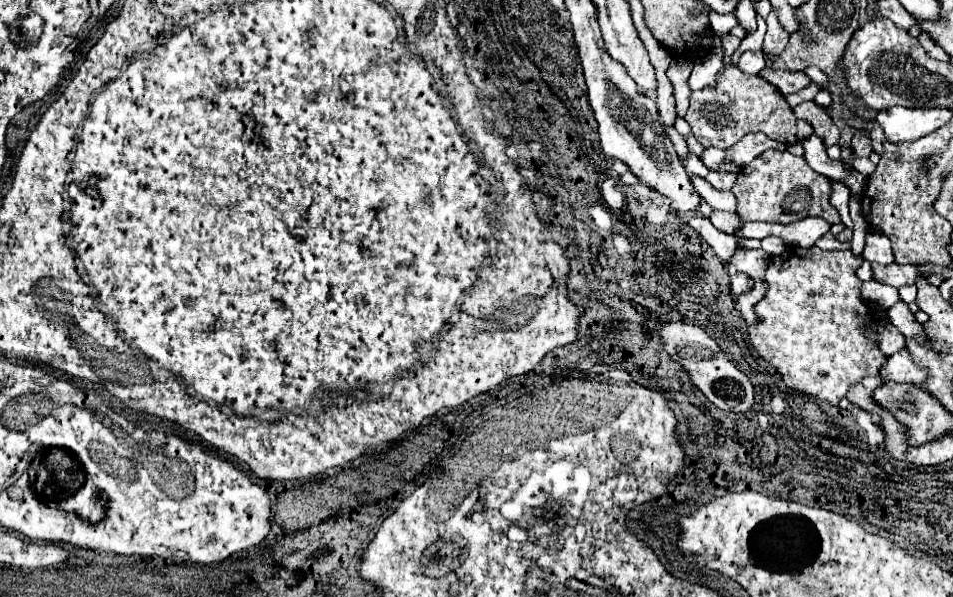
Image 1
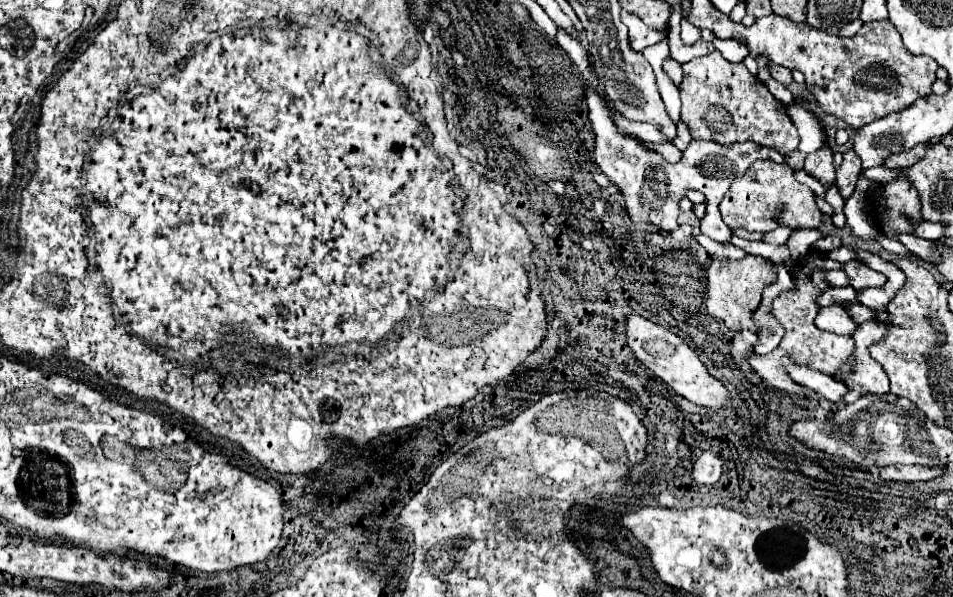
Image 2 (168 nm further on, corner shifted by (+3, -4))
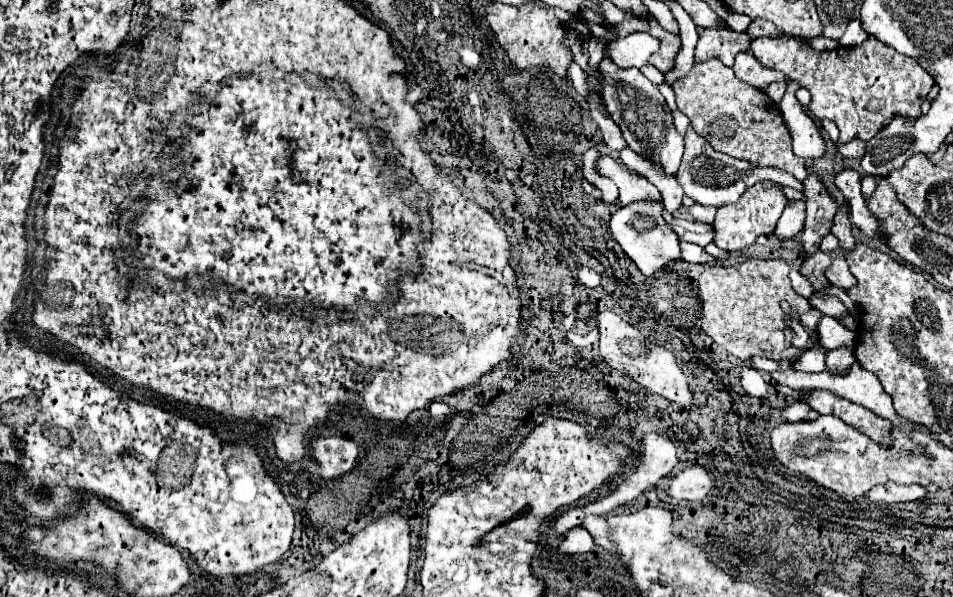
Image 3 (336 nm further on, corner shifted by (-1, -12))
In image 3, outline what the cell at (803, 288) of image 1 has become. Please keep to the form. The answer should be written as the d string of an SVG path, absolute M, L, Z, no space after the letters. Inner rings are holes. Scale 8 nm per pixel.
M838 347L826 355L826 369L832 373L840 373L844 369L850 369L854 361L856 359L852 359L852 351L848 347Z

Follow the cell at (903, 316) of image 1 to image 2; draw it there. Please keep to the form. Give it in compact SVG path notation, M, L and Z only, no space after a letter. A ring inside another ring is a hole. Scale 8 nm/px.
M852 303L852 305L846 305L846 311L850 313L850 317L858 323L864 323L864 321L874 321L876 319L876 311L866 307L866 305L860 305L860 303Z

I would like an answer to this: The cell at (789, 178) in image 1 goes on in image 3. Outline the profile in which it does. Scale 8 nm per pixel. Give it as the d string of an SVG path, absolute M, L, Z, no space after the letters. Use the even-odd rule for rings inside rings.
M760 181L756 183L754 187L750 187L738 203L734 205L724 205L718 209L716 213L716 219L714 219L714 229L716 229L716 237L714 237L714 243L728 251L728 253L734 253L734 251L740 251L740 249L746 249L750 247L760 235L768 235L776 229L776 223L778 223L778 217L782 215L788 199L784 197L782 185L778 183L772 183L772 181Z

